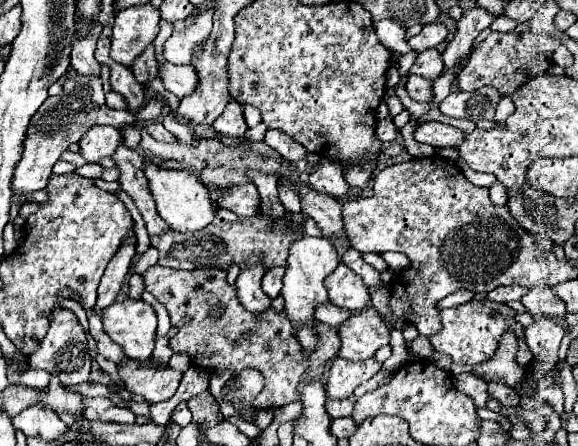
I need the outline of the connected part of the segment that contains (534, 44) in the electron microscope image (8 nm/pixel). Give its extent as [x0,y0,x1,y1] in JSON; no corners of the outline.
[457,21,561,97]

